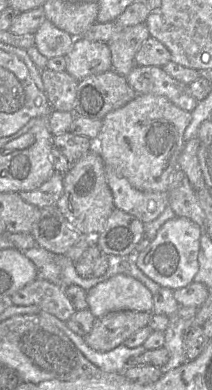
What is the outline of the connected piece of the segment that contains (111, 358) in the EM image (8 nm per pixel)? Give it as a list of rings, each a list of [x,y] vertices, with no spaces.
[[[42,309],[39,315],[59,328],[87,360],[105,372],[123,373],[131,357],[138,356],[146,351],[142,345],[136,348],[128,348],[124,344],[121,344],[108,352],[97,352],[86,344],[83,337],[71,331],[66,325],[66,322],[61,321],[56,316]]]

